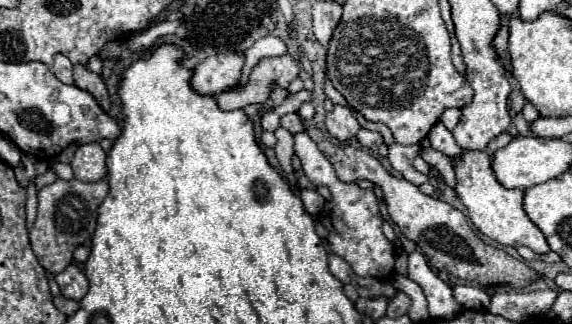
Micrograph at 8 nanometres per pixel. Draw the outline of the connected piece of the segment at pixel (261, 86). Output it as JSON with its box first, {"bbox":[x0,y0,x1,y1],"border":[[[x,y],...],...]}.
{"bbox":[218,53,298,111],"border":[[[284,53],[280,57],[264,57],[250,71],[250,79],[246,85],[238,85],[218,93],[218,105],[226,111],[242,109],[252,103],[264,105],[270,99],[274,85],[288,89],[290,81],[296,79],[298,73],[298,61],[290,53]]]}

